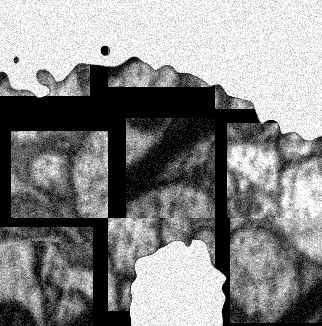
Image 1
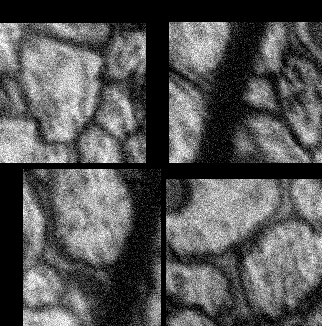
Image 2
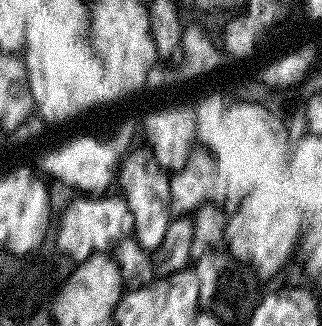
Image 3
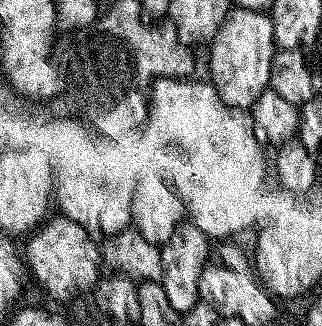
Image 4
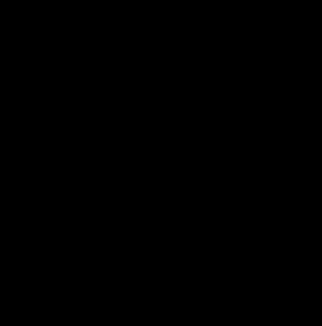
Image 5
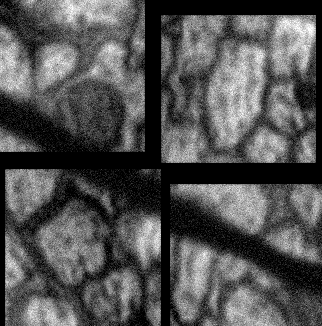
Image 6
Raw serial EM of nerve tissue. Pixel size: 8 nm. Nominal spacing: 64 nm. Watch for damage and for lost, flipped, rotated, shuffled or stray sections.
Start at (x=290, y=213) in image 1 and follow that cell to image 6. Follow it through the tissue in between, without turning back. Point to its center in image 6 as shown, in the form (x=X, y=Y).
(x=236, y=89)

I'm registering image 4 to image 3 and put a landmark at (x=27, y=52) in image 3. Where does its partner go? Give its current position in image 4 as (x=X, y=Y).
(x=270, y=46)

